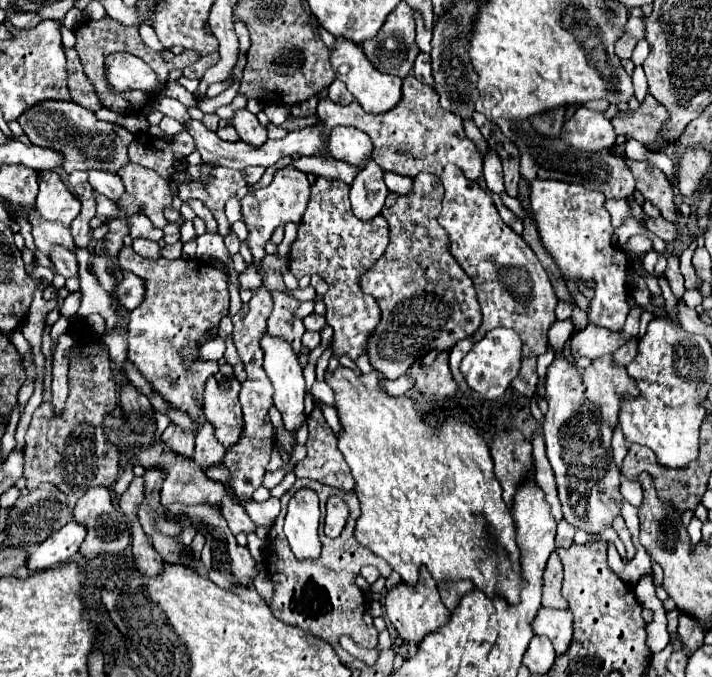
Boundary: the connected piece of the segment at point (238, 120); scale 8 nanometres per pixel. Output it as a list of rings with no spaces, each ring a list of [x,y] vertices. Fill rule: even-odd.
[[[241,109],[235,113],[231,125],[237,129],[241,141],[257,147],[263,145],[267,141],[267,129],[257,121],[257,117],[253,113],[249,113],[247,109]]]

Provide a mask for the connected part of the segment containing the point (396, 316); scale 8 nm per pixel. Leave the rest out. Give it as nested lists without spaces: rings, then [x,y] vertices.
[[[419,173],[413,183],[413,193],[407,197],[389,193],[381,215],[389,221],[389,245],[381,259],[361,277],[359,285],[365,293],[373,295],[381,305],[381,325],[373,331],[373,337],[367,343],[367,353],[371,365],[383,373],[387,379],[397,379],[399,375],[407,373],[411,363],[423,357],[427,351],[437,349],[451,349],[457,341],[473,335],[481,325],[481,307],[469,281],[467,273],[453,261],[449,253],[449,237],[445,237],[445,229],[437,225],[437,217],[441,213],[443,201],[443,185],[437,175]]]

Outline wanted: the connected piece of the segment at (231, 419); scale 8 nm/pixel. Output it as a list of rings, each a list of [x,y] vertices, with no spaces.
[[[221,373],[209,377],[205,385],[203,409],[207,421],[215,429],[217,441],[231,449],[241,439],[241,403],[237,399],[241,383],[235,377],[225,377]]]

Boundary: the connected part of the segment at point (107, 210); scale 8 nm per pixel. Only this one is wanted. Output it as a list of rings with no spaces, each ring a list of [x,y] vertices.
[[[93,191],[95,193],[95,201],[97,201],[97,217],[101,219],[101,221],[105,221],[105,219],[113,219],[113,217],[121,217],[121,209],[117,209],[117,203],[113,203],[111,199],[107,199],[105,195],[101,195],[101,193],[97,193],[97,191]]]

